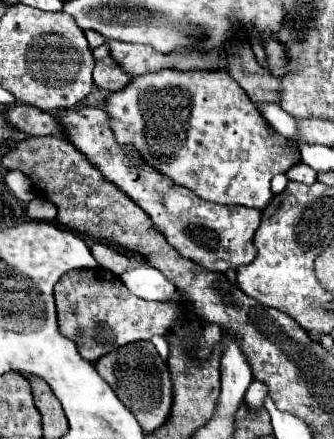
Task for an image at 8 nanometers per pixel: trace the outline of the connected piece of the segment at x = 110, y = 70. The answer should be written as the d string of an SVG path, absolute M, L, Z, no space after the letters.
M107 56L107 58L95 62L93 82L95 82L95 86L99 86L101 90L117 92L117 90L121 90L129 80L131 80L131 78L127 78L127 74L119 68L119 64L117 64L111 56Z

